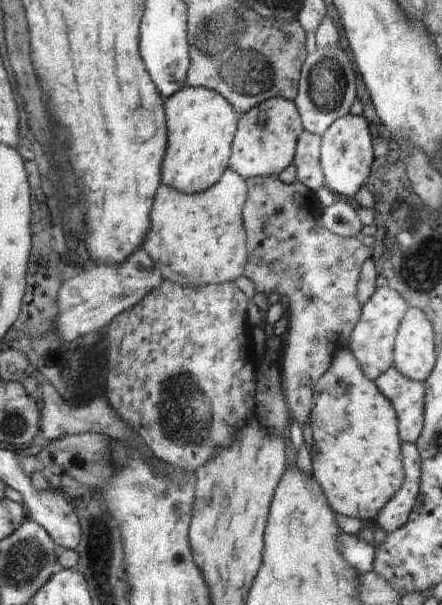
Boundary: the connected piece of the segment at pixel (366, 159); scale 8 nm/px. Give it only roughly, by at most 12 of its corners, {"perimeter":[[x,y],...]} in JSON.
{"perimeter":[[363,114],[321,135],[324,183],[354,197],[369,179],[372,140]]}

